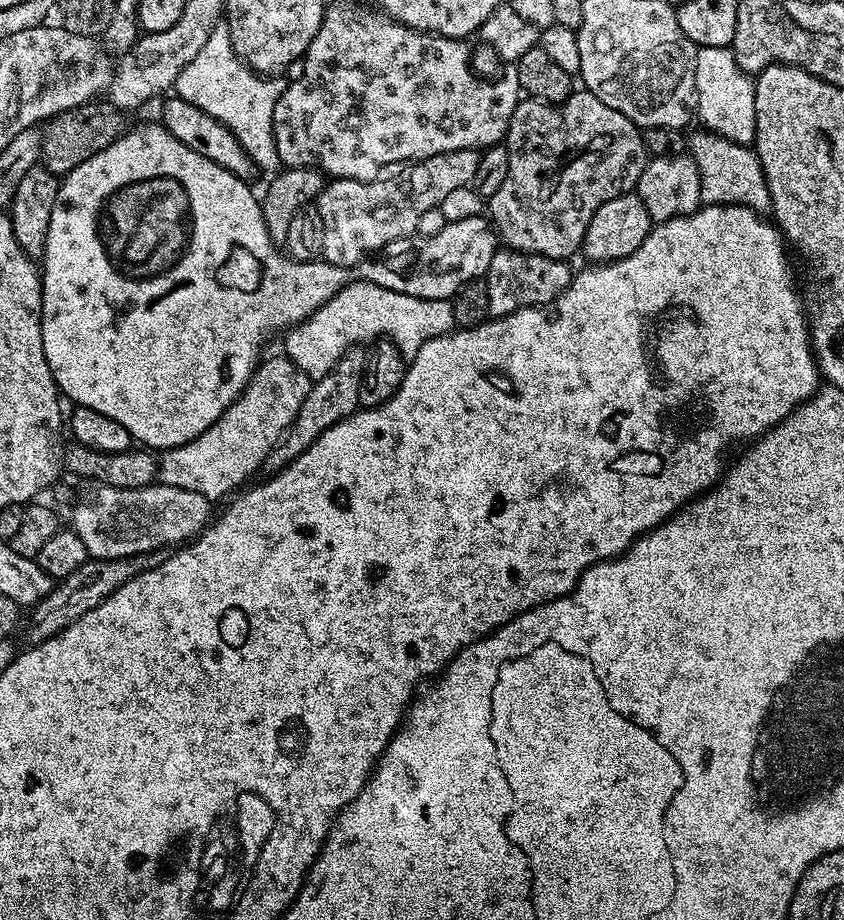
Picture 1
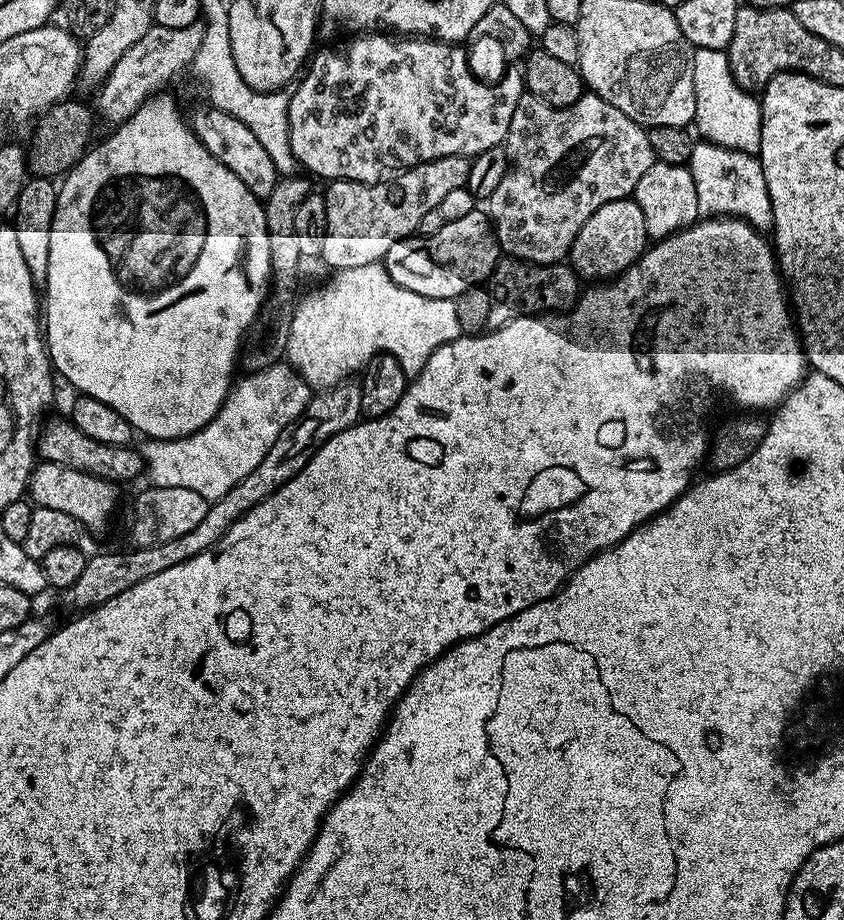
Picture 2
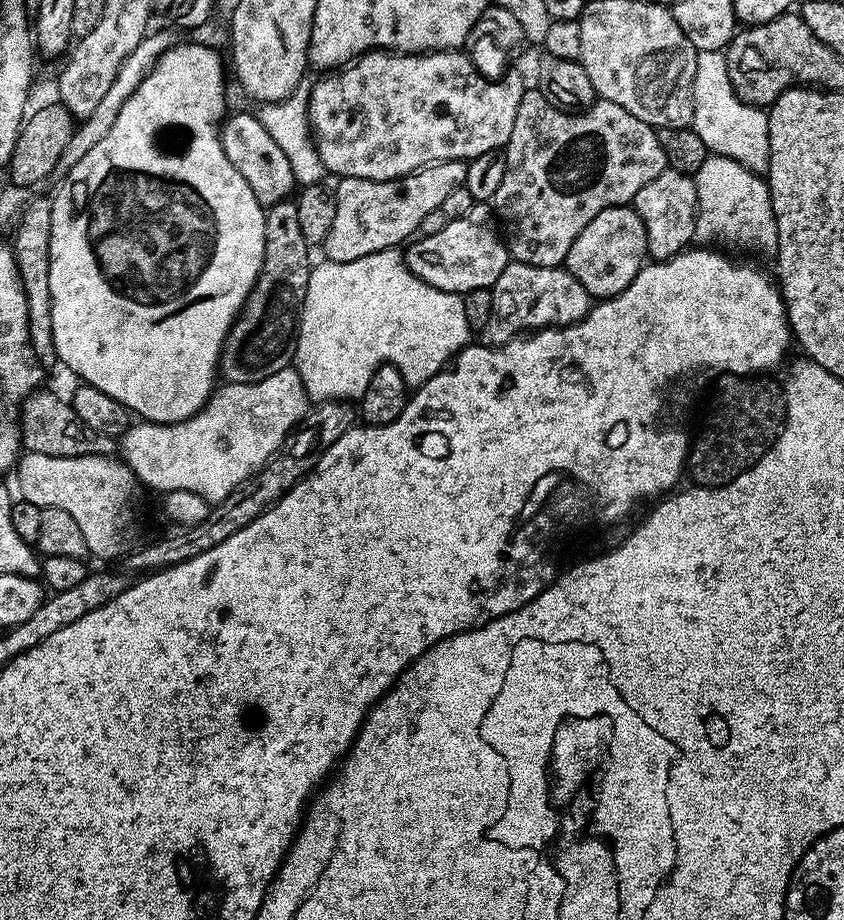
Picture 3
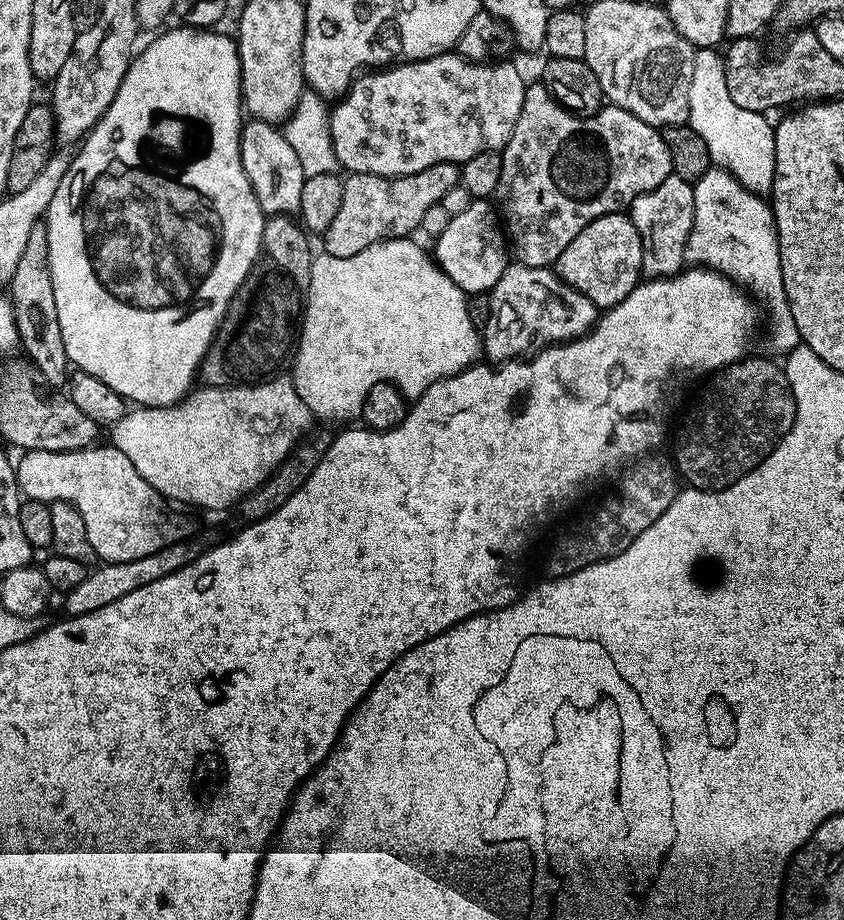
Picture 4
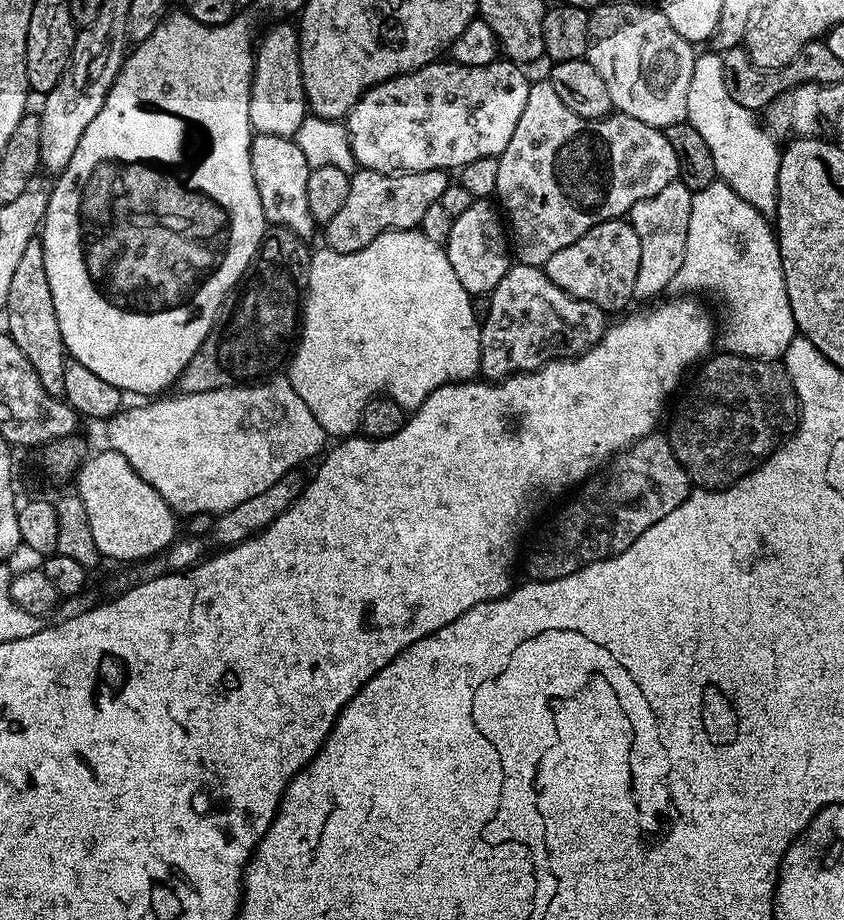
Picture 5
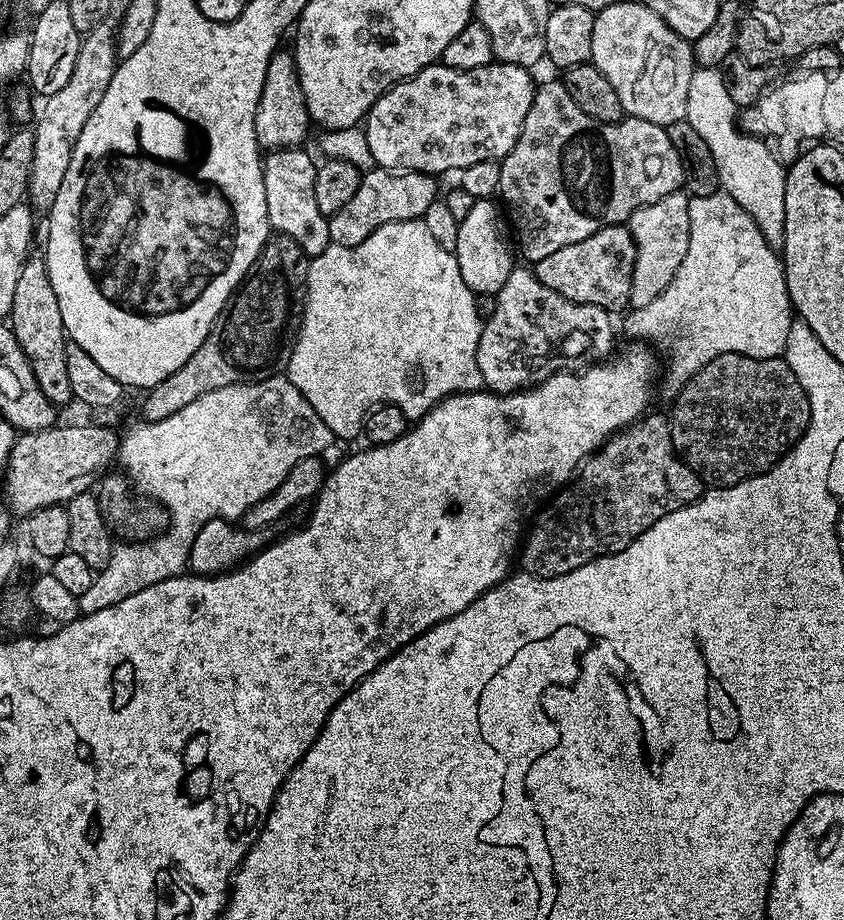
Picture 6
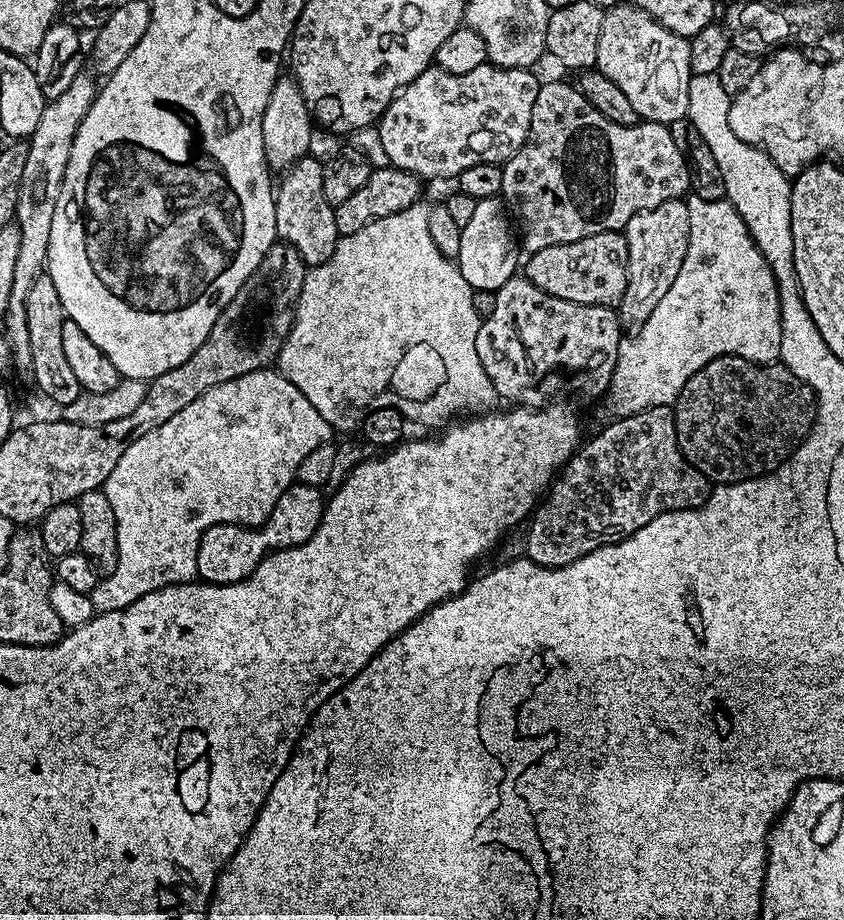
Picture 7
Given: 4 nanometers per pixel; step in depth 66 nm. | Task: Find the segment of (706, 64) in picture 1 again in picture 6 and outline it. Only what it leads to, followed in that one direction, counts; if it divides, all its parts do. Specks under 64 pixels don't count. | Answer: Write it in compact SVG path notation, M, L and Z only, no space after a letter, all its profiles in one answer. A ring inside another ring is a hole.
M702 68L693 71L688 95L688 115L690 126L698 130L698 135L710 146L714 154L714 166L718 166L720 187L762 230L772 249L779 249L784 243L786 230L786 168L774 154L765 151L761 160L756 160L755 136L743 131L738 123L738 105L726 94L724 73L720 68Z

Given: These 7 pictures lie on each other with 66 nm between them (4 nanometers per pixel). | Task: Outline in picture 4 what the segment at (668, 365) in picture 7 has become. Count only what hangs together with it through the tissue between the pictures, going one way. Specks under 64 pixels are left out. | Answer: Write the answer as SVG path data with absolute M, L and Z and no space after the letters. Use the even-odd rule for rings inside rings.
M713 166L696 180L694 226L690 230L684 258L689 265L711 268L713 273L721 272L725 278L751 293L759 307L768 311L770 351L787 354L802 342L782 282L782 258L771 203L765 197L745 190L742 182L724 168Z

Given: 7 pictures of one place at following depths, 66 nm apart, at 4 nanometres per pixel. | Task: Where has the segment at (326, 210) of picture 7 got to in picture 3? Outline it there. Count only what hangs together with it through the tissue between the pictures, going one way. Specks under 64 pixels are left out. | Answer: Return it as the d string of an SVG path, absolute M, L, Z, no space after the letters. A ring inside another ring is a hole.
M236 112L231 116L232 113L223 121L220 129L220 141L226 150L226 158L230 158L238 174L246 178L250 190L254 190L254 198L258 198L260 204L271 206L289 199L297 183L285 151L274 142L256 114Z

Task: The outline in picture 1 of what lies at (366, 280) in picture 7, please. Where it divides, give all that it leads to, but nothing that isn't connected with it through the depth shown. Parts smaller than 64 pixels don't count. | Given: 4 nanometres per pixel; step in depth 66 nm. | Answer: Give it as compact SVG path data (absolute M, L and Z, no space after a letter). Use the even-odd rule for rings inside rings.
M358 280L355 284L347 284L334 298L330 298L330 302L323 304L313 316L295 325L283 337L285 340L282 352L294 362L294 366L298 366L298 370L302 370L309 380L315 382L321 380L327 372L331 372L332 367L350 348L367 345L367 340L372 342L377 338L387 338L398 346L401 356L411 358L426 342L439 336L446 336L453 331L455 322L452 305L448 300L423 300L412 294L386 290L382 286L374 286L366 283L365 280Z

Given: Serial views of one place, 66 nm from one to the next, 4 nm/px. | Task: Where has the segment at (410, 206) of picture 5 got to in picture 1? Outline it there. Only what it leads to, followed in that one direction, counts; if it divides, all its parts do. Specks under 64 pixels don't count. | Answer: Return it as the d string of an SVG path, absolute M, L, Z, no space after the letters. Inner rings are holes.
M477 149L454 150L409 163L397 171L397 176L385 175L378 180L329 179L314 201L322 218L323 259L334 266L355 268L390 242L413 235L426 210L438 208L442 198L452 191L471 185L474 174L478 174L479 161Z

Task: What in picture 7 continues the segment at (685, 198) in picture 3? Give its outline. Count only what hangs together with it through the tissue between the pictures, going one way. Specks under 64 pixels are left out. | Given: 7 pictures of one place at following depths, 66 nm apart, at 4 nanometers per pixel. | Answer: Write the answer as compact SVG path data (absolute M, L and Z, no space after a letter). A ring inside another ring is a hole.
M683 199L667 200L662 202L662 206L654 206L654 210L634 214L622 231L628 247L628 277L626 294L622 294L618 305L618 315L621 325L639 326L654 314L654 306L662 302L674 278L678 278L690 242L690 210Z

